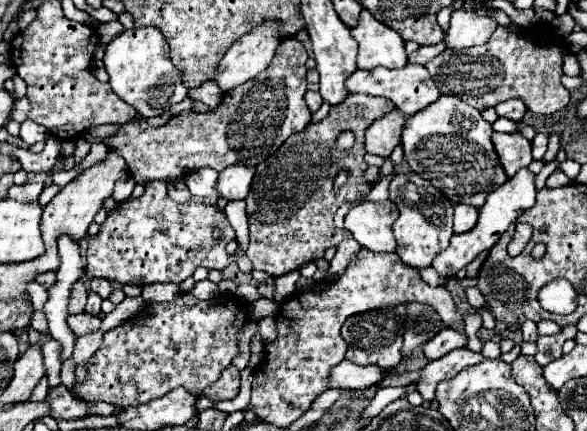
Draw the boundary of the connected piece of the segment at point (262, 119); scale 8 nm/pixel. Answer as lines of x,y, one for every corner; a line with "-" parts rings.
282,39
268,69
224,93
222,103
214,111
184,111
162,127
150,127
140,117
138,125
122,127
106,145
120,151
138,185
152,179
180,179
200,167
222,171
230,165
258,165
292,133
302,131
310,123
310,111
304,103
306,59
308,53
300,41

